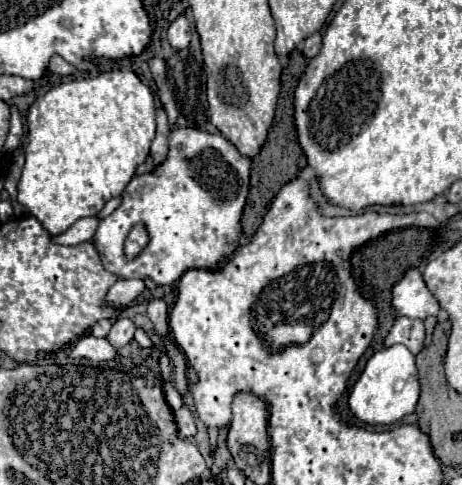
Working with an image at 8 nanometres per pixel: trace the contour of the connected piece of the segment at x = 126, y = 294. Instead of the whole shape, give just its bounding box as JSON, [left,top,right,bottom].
[107,280,145,308]

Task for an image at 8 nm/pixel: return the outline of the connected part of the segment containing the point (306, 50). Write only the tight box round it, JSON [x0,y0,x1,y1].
[303,32,321,58]

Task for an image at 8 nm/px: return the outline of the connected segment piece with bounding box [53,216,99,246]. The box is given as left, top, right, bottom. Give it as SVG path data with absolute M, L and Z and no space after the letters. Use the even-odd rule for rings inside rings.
M97 216L81 218L81 220L77 220L77 224L73 224L73 228L69 228L69 232L65 232L61 236L53 236L53 242L57 242L57 244L69 244L69 246L81 244L81 242L89 242L95 236L97 224L99 224Z

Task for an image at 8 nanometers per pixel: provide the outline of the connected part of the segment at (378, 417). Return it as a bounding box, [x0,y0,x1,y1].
[349,344,419,426]

